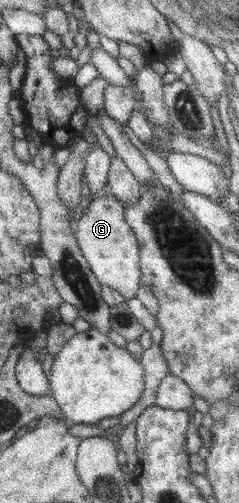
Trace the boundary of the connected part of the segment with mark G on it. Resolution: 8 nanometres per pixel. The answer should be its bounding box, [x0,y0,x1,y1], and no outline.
[76,198,141,300]

